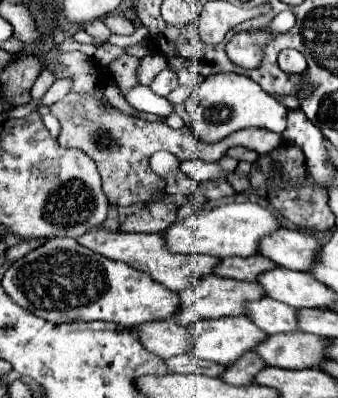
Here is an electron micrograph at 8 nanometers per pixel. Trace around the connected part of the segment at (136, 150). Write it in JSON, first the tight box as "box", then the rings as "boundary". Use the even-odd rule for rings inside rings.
{"box":[50,94,282,206],"boundary":[[[68,94],[56,104],[50,106],[52,114],[60,120],[62,130],[60,130],[60,144],[66,148],[76,148],[82,150],[86,156],[90,156],[98,172],[102,176],[102,190],[108,196],[108,200],[116,206],[130,206],[138,202],[150,202],[150,196],[156,188],[164,188],[164,180],[156,176],[148,164],[150,156],[158,150],[168,150],[172,152],[178,160],[190,160],[190,158],[200,158],[206,162],[218,162],[226,152],[234,146],[246,146],[258,154],[268,154],[274,148],[280,146],[282,138],[266,128],[244,128],[238,130],[224,140],[216,144],[204,144],[198,142],[192,134],[190,128],[180,128],[172,130],[168,124],[158,122],[152,124],[142,118],[132,118],[122,114],[120,110],[100,110],[92,98],[84,98],[78,94]]]}

